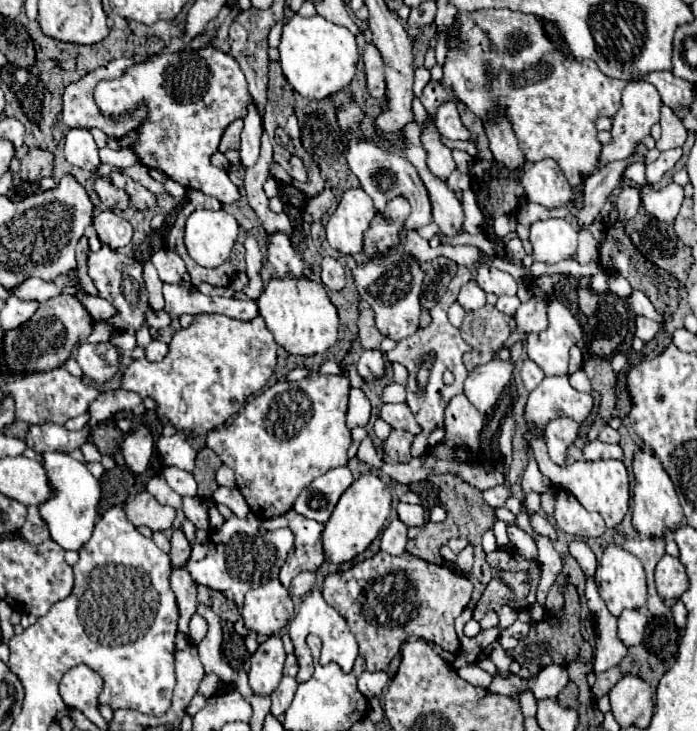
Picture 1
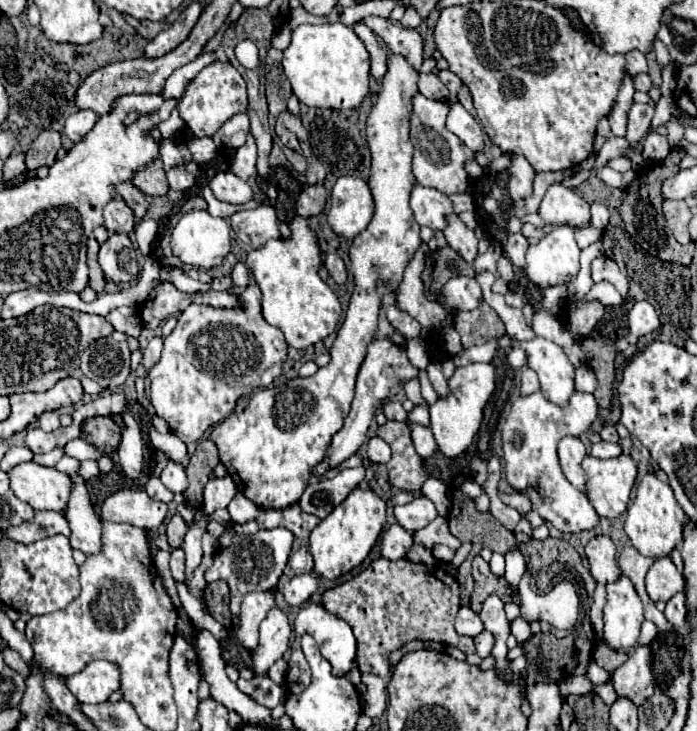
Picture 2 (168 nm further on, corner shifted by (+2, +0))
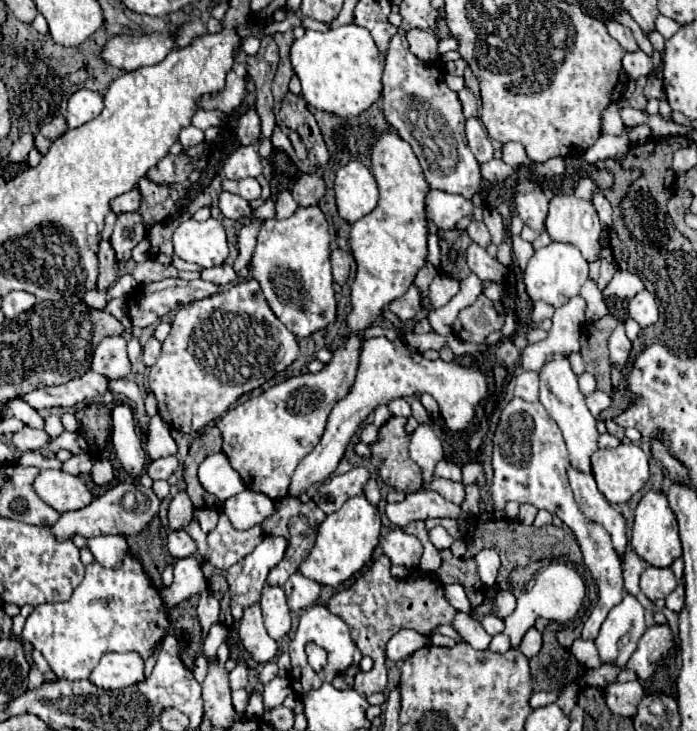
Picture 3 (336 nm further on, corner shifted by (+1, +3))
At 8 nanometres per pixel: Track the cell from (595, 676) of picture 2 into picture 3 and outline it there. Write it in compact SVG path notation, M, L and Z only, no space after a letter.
M578 638L574 644L572 644L572 650L574 658L584 664L586 668L598 668L602 662L600 662L600 656L598 656L598 648L592 640L582 640Z

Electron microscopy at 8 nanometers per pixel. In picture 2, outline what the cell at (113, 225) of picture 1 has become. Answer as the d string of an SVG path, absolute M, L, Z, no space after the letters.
M115 197L111 203L103 209L105 215L105 227L109 233L131 233L135 225L135 215L127 207L127 203L121 197Z

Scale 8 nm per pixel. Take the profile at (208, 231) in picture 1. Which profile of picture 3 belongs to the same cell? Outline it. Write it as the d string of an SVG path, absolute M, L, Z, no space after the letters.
M188 218L174 232L174 252L182 260L194 262L202 268L224 264L228 258L228 242L222 222L216 218L204 222Z

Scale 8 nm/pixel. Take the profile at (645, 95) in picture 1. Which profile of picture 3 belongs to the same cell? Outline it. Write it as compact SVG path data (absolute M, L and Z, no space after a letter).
M642 50L634 52L634 56L624 56L624 70L632 80L638 80L640 76L648 76L652 70L652 58L646 56Z

